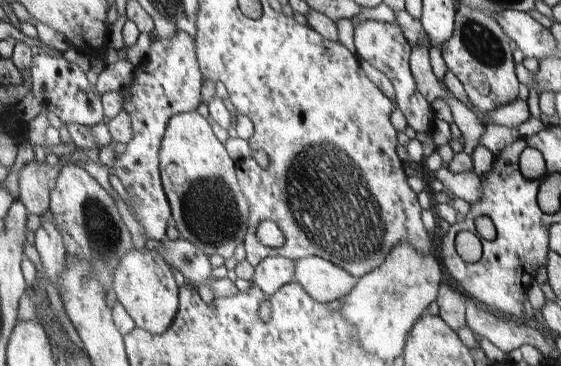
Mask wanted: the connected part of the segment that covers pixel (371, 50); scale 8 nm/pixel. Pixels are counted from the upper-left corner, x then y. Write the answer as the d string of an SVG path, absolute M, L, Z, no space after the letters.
M367 20L354 26L353 30L358 57L387 75L388 81L395 89L396 104L401 108L407 118L408 125L417 135L429 134L433 127L436 113L432 103L429 103L419 91L410 64L413 47L403 33L403 28L397 24Z

